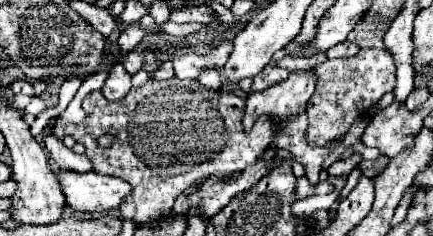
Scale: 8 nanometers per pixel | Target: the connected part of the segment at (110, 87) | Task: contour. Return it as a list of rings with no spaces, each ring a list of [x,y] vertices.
[[[114,64],[110,74],[108,74],[108,80],[102,88],[102,94],[108,98],[108,100],[122,100],[128,90],[132,88],[130,84],[130,74],[124,70],[122,64]]]

